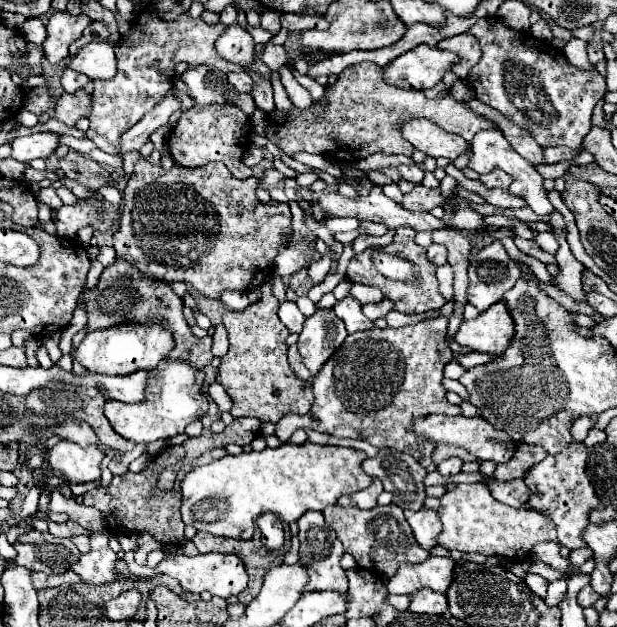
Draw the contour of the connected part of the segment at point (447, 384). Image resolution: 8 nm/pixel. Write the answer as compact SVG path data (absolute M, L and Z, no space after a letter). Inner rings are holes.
M444 378L442 384L446 391L455 392L462 399L469 400L467 390L464 388L464 386L462 386L462 384L460 384L460 382L458 382L458 380Z

